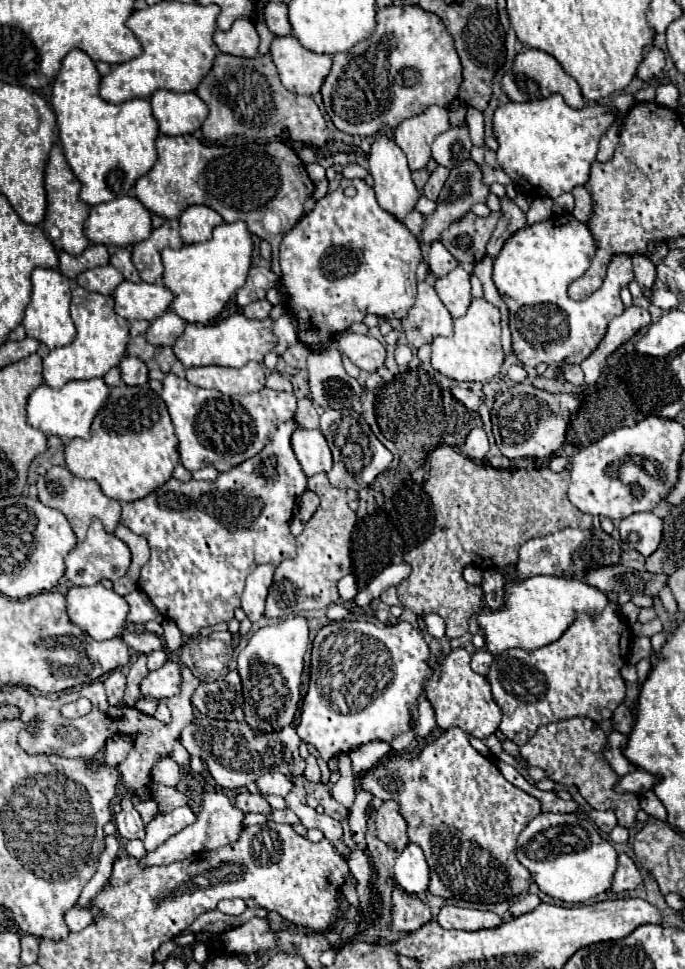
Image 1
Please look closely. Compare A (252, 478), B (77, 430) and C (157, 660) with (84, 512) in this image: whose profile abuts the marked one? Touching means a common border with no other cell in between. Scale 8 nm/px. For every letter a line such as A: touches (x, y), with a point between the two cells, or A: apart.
A: touches (120, 511)
B: apart
C: apart

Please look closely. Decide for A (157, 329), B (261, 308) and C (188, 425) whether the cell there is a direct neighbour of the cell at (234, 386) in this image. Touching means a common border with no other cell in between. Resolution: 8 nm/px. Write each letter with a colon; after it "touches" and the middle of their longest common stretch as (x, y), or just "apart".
A: apart
B: apart
C: touches (220, 391)

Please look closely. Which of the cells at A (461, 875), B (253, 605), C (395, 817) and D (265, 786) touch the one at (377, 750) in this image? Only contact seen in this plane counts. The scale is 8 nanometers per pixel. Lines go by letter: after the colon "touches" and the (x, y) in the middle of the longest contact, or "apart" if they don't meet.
A: touches (375, 765)
B: apart
C: apart
D: apart

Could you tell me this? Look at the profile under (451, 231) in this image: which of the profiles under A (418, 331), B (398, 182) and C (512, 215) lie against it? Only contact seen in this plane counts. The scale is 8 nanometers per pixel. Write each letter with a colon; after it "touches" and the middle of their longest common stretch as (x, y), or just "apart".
A: apart
B: apart
C: touches (492, 232)

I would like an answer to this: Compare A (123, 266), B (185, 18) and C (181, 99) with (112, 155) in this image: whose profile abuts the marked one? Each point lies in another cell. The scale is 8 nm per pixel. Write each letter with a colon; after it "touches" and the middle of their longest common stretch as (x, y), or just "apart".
A: apart
B: touches (114, 102)
C: touches (153, 115)

